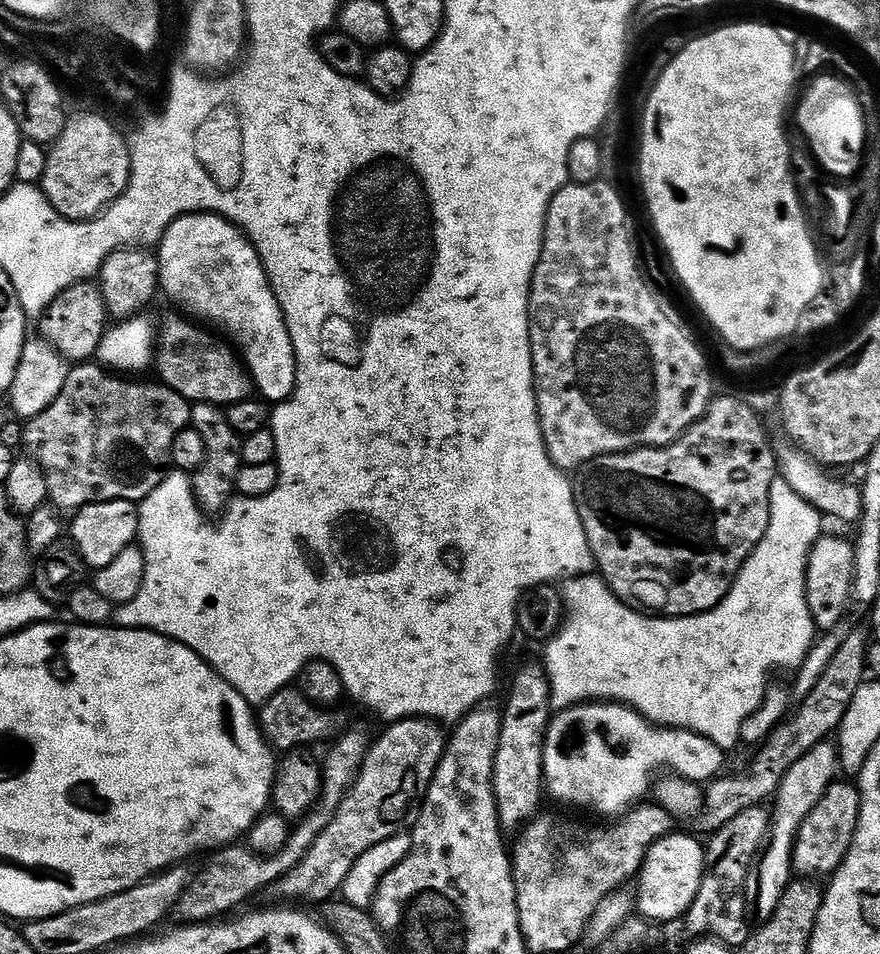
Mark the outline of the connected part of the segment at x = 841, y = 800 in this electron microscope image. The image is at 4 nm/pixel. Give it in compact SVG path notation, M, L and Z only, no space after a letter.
M834 782L828 787L826 794L818 798L818 806L814 806L810 814L806 814L806 822L802 822L800 829L796 831L796 841L792 847L792 871L797 877L831 877L842 866L854 842L860 813L860 790L855 783L840 783Z

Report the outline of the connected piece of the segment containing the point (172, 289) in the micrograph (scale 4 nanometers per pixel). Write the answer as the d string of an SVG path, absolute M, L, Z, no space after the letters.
M189 214L177 219L164 232L164 239L158 245L158 259L160 288L163 295L165 292L182 311L189 312L184 314L191 317L193 321L204 326L213 324L217 328L215 331L221 337L229 336L224 338L230 341L231 347L235 349L244 367L248 369L255 391L269 405L275 406L291 398L296 389L294 342L290 338L290 330L286 326L282 306L278 306L278 298L270 286L270 278L266 274L262 258L255 246L248 241L248 237L235 224L222 216Z

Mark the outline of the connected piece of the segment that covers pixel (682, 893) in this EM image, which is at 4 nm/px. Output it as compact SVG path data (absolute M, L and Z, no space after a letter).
M669 834L654 842L644 855L644 865L638 873L640 889L636 892L636 904L640 907L639 915L660 926L671 920L679 921L688 913L694 898L698 898L698 886L702 886L704 877L705 845L692 836L676 835Z

